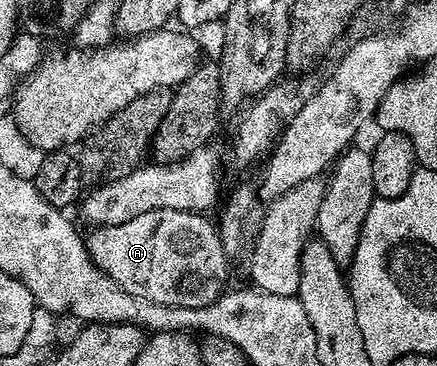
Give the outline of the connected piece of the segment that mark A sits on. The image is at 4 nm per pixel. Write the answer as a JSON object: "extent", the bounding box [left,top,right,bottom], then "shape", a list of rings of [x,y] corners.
{"extent":[86,209,229,309],"shape":[[[160,209],[137,215],[125,223],[96,226],[88,234],[86,245],[94,263],[109,278],[119,283],[128,294],[163,306],[181,306],[198,309],[209,306],[218,300],[224,292],[227,279],[229,258],[222,246],[218,226],[200,213],[187,212],[183,209]]]}

